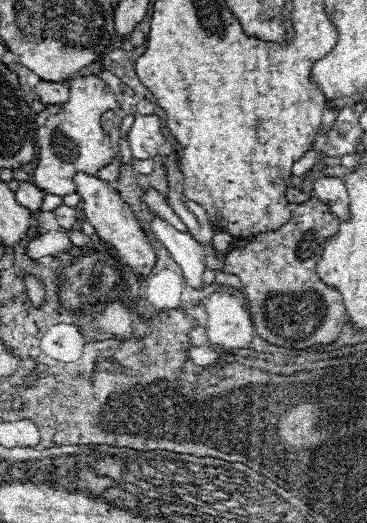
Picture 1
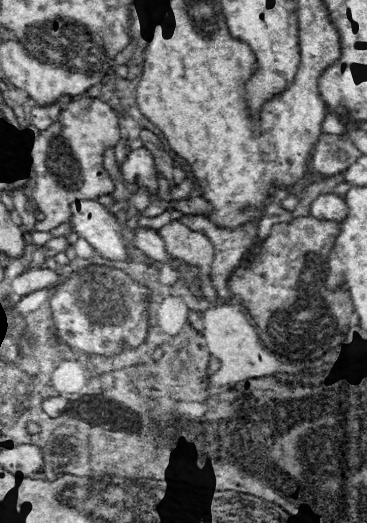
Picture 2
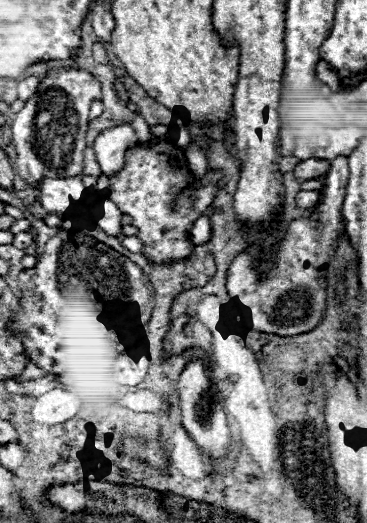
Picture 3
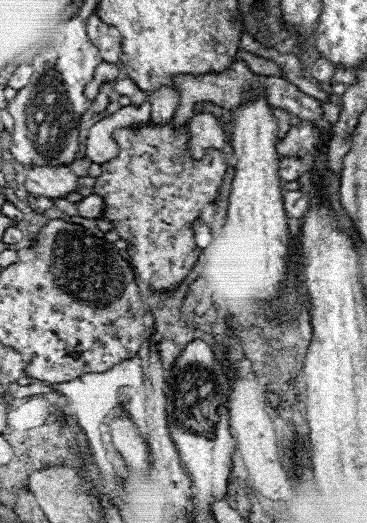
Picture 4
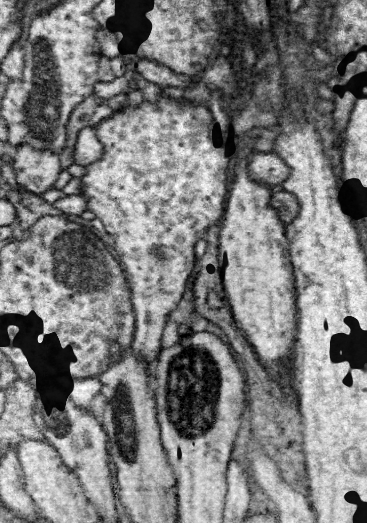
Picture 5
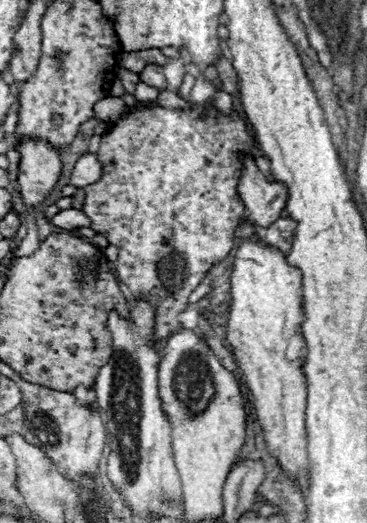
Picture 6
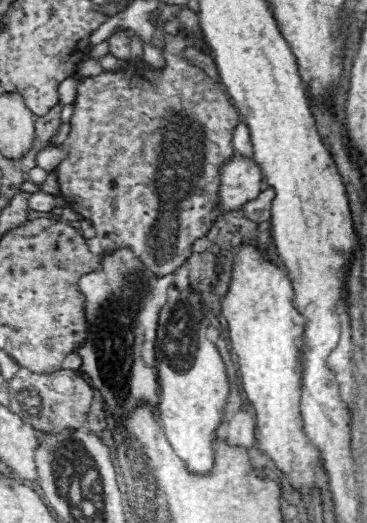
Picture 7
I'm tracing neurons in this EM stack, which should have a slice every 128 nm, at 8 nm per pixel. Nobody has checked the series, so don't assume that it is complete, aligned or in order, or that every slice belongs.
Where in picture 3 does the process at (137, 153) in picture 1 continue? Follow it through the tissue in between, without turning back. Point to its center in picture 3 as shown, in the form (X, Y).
(111, 147)

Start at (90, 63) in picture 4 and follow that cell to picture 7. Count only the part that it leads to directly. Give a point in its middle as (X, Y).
(47, 33)

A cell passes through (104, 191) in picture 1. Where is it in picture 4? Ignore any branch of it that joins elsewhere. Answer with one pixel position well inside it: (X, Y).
(56, 183)

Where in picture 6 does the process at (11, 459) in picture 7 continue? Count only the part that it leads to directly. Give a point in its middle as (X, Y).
(46, 493)

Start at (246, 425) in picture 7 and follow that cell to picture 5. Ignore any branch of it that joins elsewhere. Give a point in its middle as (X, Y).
(238, 502)

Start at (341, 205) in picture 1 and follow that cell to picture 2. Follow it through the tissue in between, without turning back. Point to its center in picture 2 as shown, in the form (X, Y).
(331, 207)

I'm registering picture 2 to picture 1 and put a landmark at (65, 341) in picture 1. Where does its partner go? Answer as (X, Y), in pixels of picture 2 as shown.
(77, 372)

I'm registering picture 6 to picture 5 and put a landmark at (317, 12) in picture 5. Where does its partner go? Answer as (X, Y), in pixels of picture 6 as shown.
(338, 41)

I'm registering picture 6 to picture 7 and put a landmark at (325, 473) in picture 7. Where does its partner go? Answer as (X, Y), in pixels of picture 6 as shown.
(328, 502)

